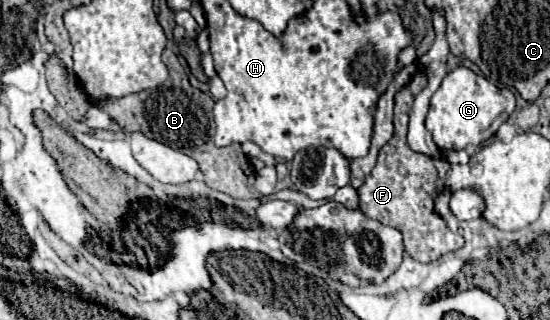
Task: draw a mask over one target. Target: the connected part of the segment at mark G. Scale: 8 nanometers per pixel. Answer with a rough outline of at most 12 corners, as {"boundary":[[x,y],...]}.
{"boundary":[[457,67],[431,97],[439,149],[491,139],[515,95]]}

